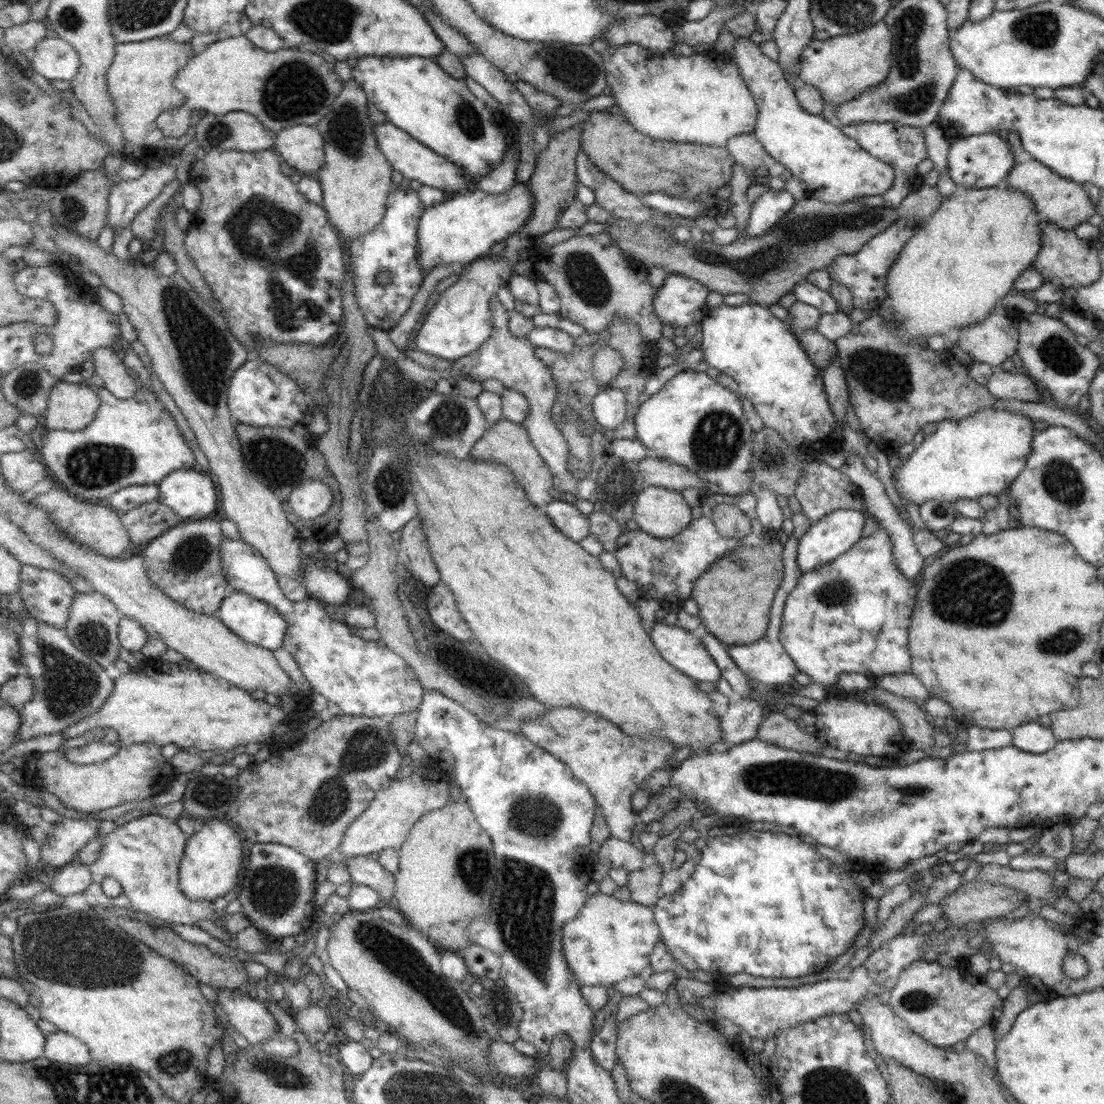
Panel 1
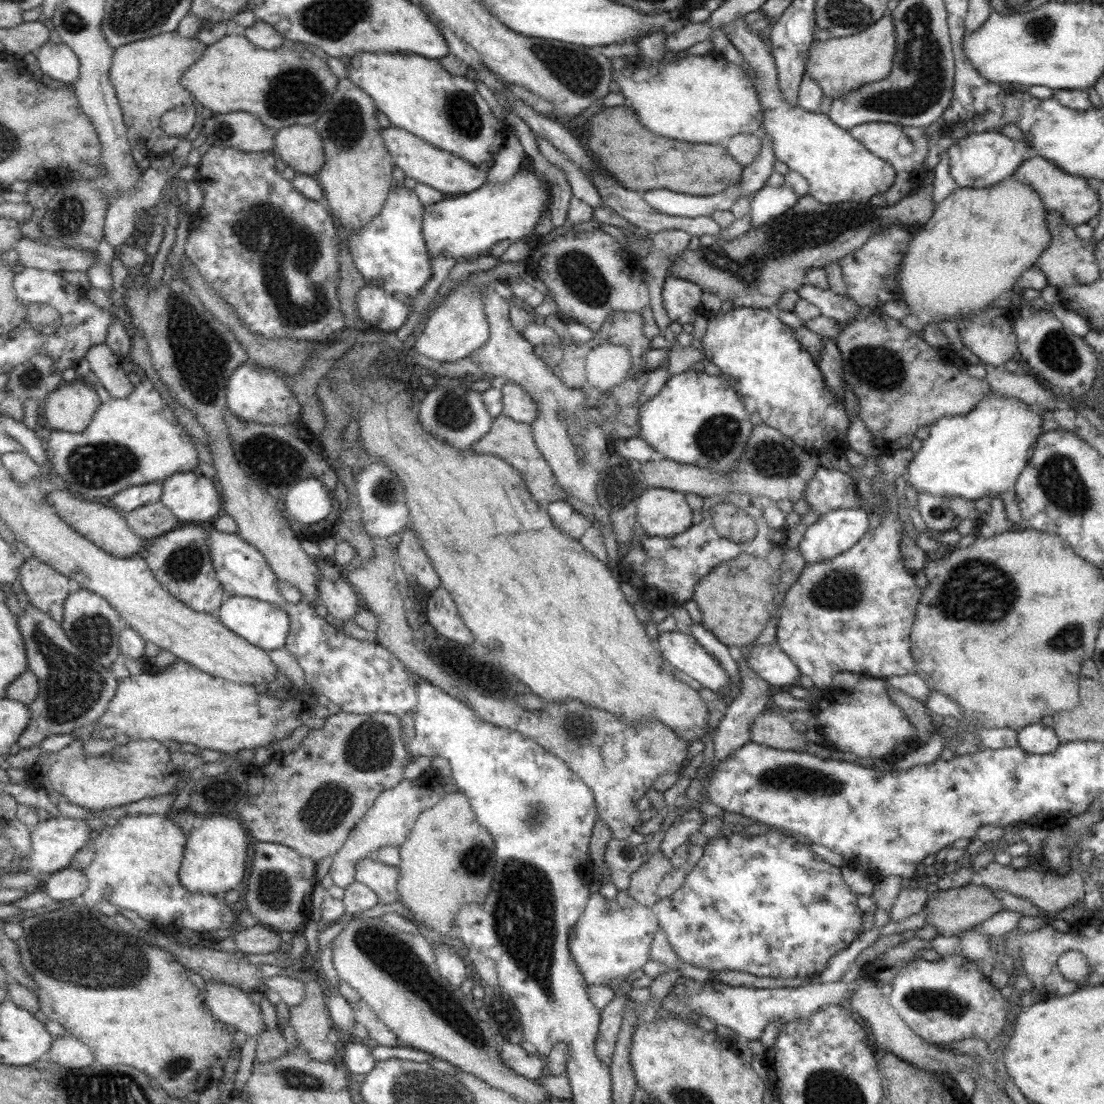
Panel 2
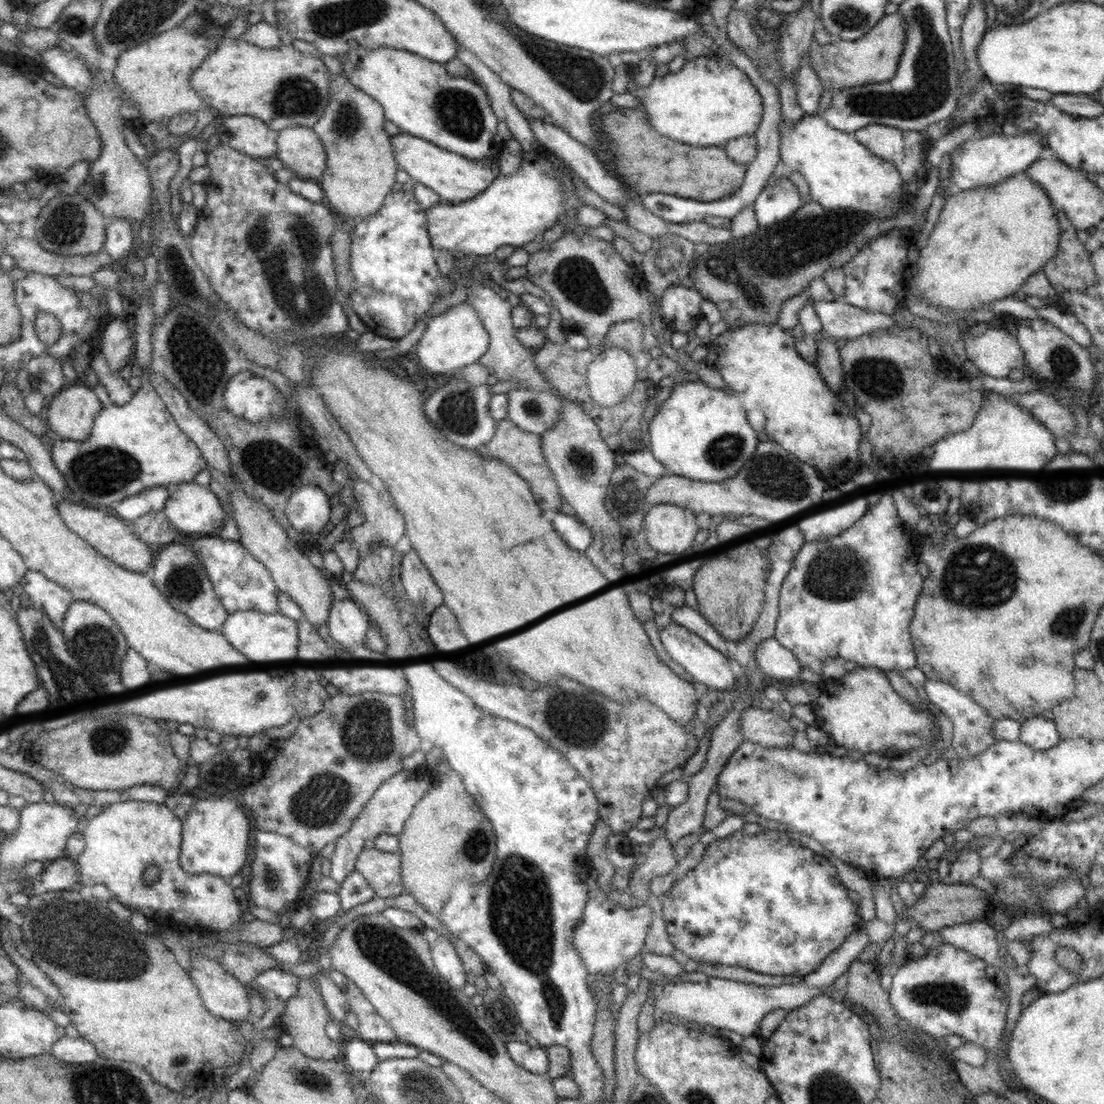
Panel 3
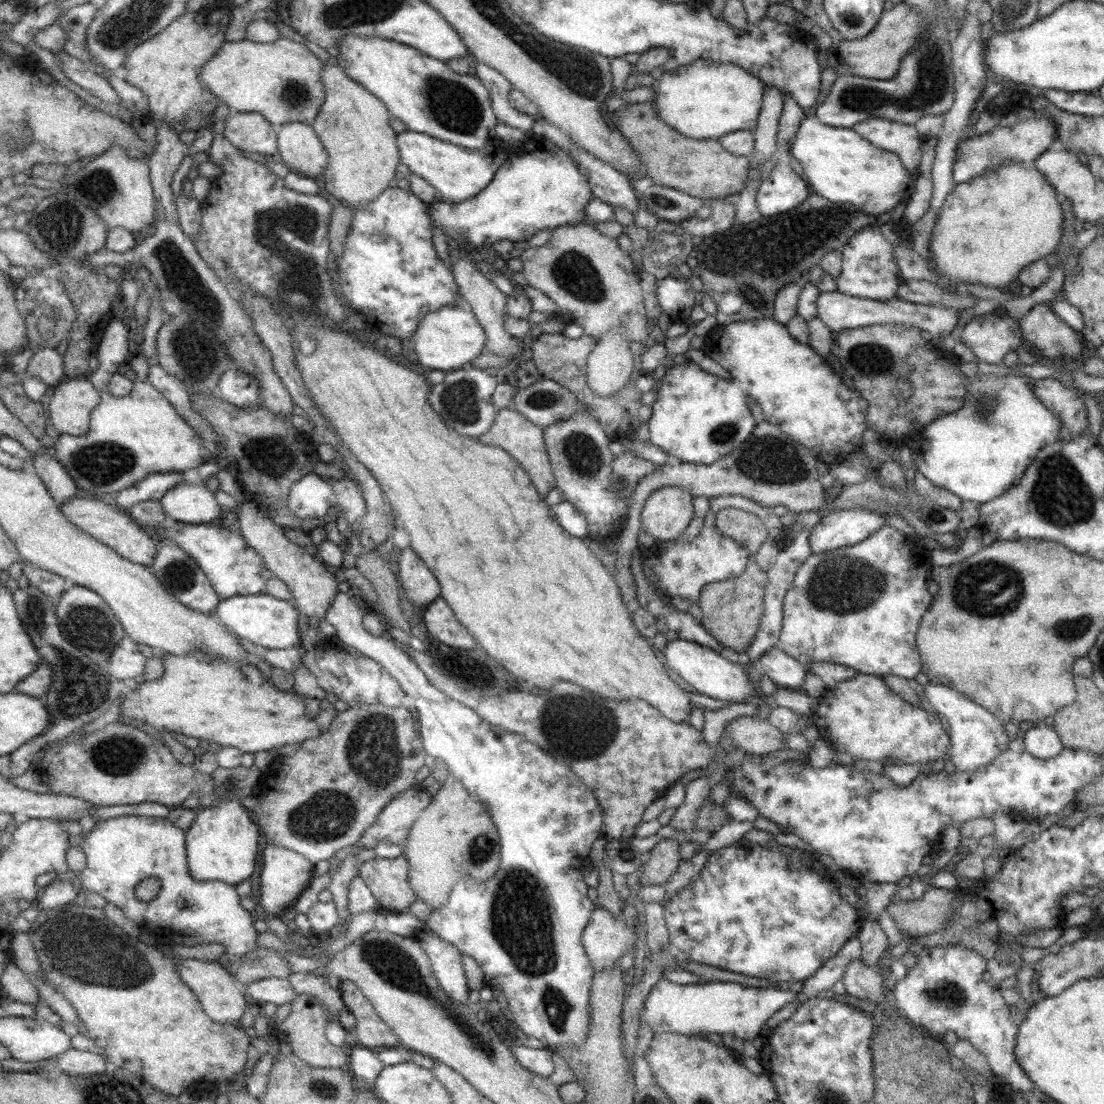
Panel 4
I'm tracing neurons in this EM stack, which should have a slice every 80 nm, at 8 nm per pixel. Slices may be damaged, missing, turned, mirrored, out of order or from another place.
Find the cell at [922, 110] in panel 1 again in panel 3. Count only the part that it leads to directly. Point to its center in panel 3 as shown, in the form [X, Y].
[925, 89]

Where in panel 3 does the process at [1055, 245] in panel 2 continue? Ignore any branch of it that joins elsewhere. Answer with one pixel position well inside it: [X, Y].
[1070, 270]

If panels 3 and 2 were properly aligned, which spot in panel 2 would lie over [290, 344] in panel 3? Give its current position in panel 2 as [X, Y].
[289, 339]

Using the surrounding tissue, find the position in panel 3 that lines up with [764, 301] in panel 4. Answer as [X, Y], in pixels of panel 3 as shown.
[767, 312]

